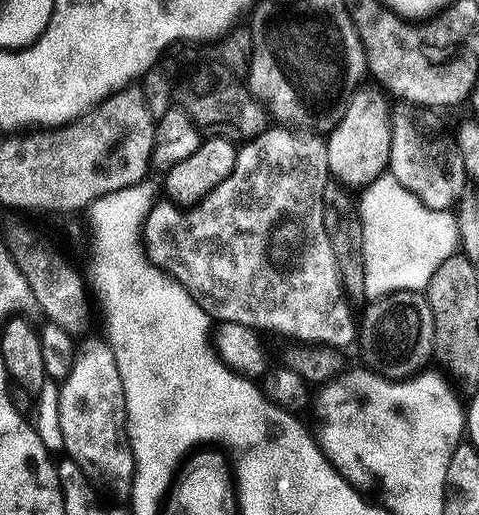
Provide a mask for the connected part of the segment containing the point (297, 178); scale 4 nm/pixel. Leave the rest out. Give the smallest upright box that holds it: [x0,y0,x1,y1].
[140,125,356,345]

